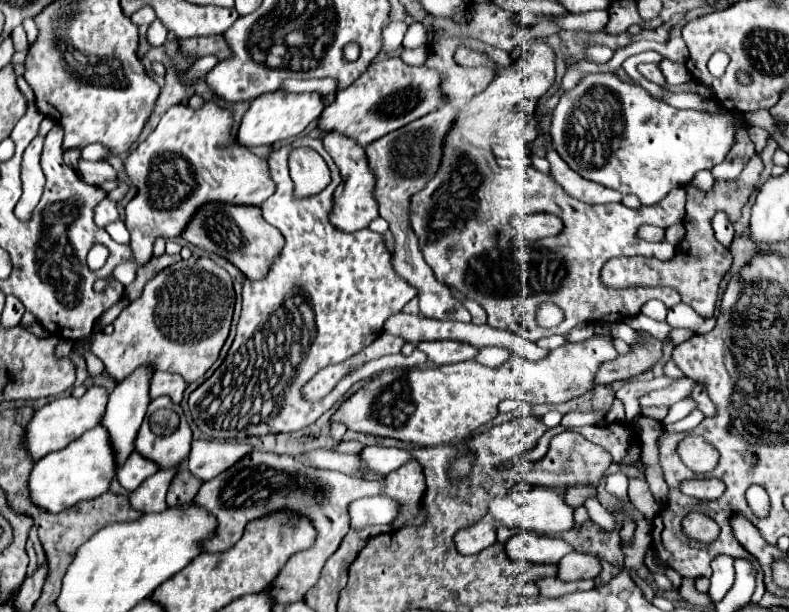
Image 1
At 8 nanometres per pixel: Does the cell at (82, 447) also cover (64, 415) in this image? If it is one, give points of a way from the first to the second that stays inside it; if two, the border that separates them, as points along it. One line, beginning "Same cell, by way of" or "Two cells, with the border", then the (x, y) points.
Two cells, with the border (35, 462), (48, 455), (48, 453), (61, 451), (72, 441), (84, 435), (86, 431), (90, 431), (90, 429), (94, 429), (94, 427), (101, 424)

